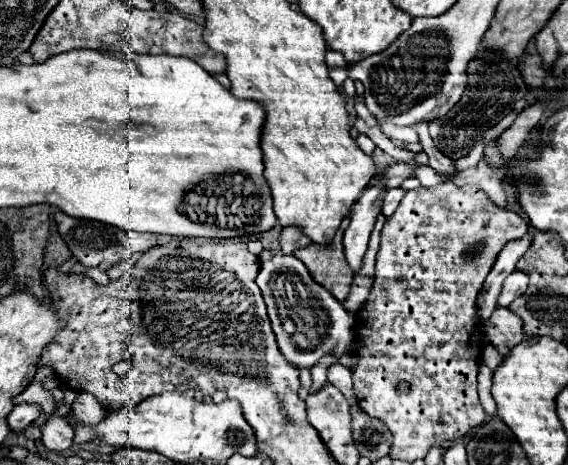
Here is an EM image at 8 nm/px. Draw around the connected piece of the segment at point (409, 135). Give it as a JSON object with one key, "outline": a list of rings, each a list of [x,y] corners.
{"outline":[[[380,123],[380,129],[382,129],[382,133],[384,133],[388,139],[392,139],[392,141],[419,142],[419,136],[412,127],[398,127],[398,125]]]}

